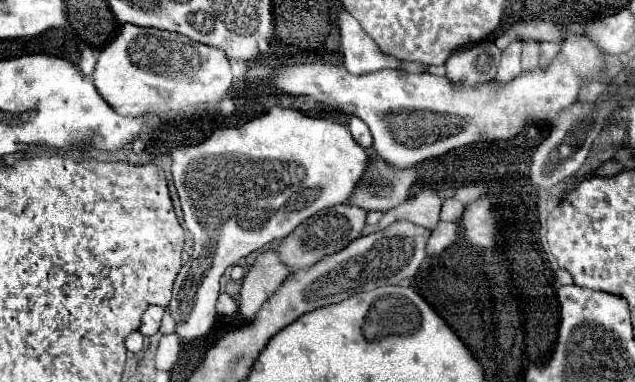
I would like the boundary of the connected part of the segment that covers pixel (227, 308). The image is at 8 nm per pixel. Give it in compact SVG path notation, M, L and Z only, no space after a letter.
M222 293L218 297L218 307L216 309L218 309L218 315L234 315L238 311L234 297L232 295L226 295L226 293Z

